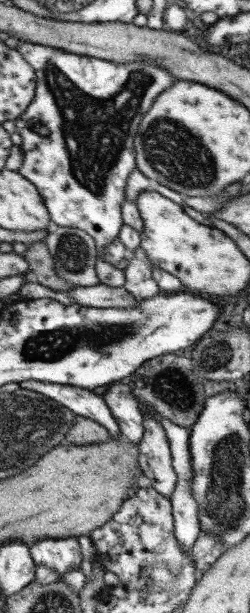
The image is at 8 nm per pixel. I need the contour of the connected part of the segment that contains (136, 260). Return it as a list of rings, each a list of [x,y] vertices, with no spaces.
[[[138,247],[134,253],[128,253],[128,264],[124,271],[124,289],[137,299],[150,299],[158,295],[160,288],[152,275],[152,260]]]

